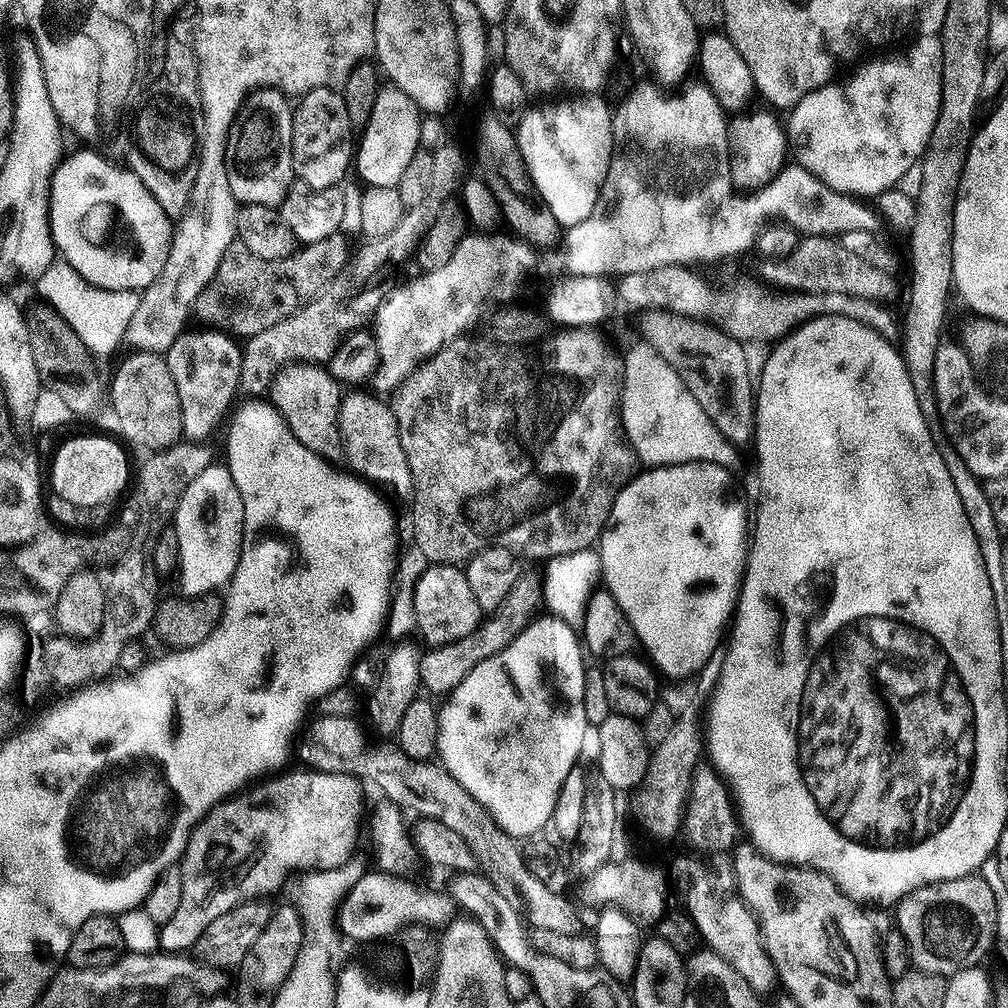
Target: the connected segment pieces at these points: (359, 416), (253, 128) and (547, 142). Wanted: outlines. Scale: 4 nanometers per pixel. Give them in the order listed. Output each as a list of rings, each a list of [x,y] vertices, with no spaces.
[[[358,392],[348,396],[340,404],[340,413],[335,413],[336,428],[340,432],[340,450],[343,459],[348,459],[347,467],[355,475],[373,485],[389,484],[398,495],[411,497],[412,475],[402,454],[400,439],[396,434],[396,423],[392,420],[392,410],[387,403],[382,404]]]
[[[257,88],[245,96],[244,103],[236,112],[224,143],[222,159],[226,162],[226,182],[230,182],[230,190],[241,205],[261,204],[275,209],[283,202],[284,195],[292,187],[292,110],[293,105],[289,97],[279,88]]]
[[[580,94],[575,98],[560,98],[557,104],[544,104],[541,108],[529,107],[515,125],[516,145],[528,167],[539,199],[556,215],[561,225],[582,223],[596,208],[608,168],[612,165],[614,147],[614,112],[600,94]]]

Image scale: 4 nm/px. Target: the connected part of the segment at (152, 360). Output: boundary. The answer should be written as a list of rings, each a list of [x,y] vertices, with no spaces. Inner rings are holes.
[[[132,350],[127,354],[129,356],[117,366],[112,376],[112,412],[120,427],[119,435],[129,445],[132,443],[140,448],[148,448],[149,453],[169,448],[181,439],[182,414],[174,378],[170,378],[168,361],[158,352]]]

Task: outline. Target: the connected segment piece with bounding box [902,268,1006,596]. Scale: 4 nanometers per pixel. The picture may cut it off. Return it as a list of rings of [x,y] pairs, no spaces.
[[[910,268],[910,276],[914,284],[910,288],[910,308],[906,318],[906,326],[909,329],[904,334],[902,343],[902,355],[913,383],[914,394],[918,397],[918,406],[922,409],[922,416],[930,426],[930,434],[934,442],[939,446],[939,453],[950,478],[954,481],[954,488],[958,492],[958,498],[962,501],[962,508],[966,512],[967,520],[975,537],[978,538],[979,552],[982,554],[983,564],[986,566],[987,577],[990,578],[991,588],[998,596],[1004,595],[1006,590],[1006,572],[1004,570],[1004,552],[1002,550],[1002,536],[994,514],[995,507],[984,492],[983,483],[975,476],[969,467],[961,460],[961,456],[947,443],[937,414],[936,396],[933,394],[933,368],[937,346],[942,342],[942,326],[946,314],[946,298],[952,290],[952,276],[940,276],[940,268]]]

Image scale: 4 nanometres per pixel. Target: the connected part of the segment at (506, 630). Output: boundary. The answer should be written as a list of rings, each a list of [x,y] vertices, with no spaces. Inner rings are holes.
[[[521,577],[517,579],[515,586],[506,594],[506,598],[500,603],[498,614],[492,614],[483,621],[481,627],[472,633],[470,638],[456,640],[452,644],[432,646],[420,657],[419,683],[428,692],[433,692],[439,698],[447,697],[449,692],[454,691],[458,682],[478,666],[486,658],[498,654],[517,634],[528,625],[528,621],[537,615],[536,607],[539,609],[542,604],[541,587],[530,578]]]

